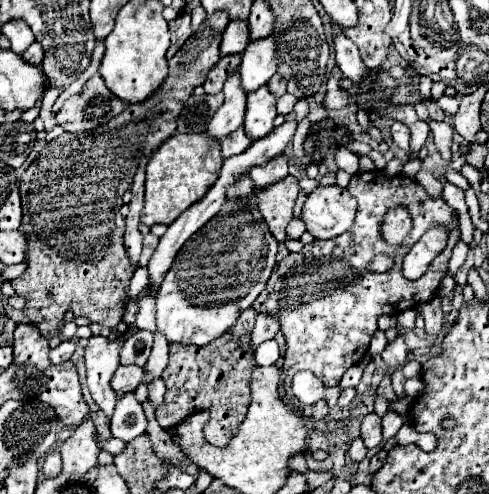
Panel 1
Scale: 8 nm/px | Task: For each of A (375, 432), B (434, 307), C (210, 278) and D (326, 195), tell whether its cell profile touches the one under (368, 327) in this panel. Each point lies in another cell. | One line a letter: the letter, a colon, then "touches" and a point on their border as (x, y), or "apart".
A: apart
B: touches (426, 301)
C: touches (262, 291)
D: touches (353, 222)

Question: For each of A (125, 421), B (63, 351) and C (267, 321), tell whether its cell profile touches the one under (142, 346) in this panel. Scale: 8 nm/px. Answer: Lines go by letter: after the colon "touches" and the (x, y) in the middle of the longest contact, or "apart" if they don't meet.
A: apart
B: apart
C: apart

